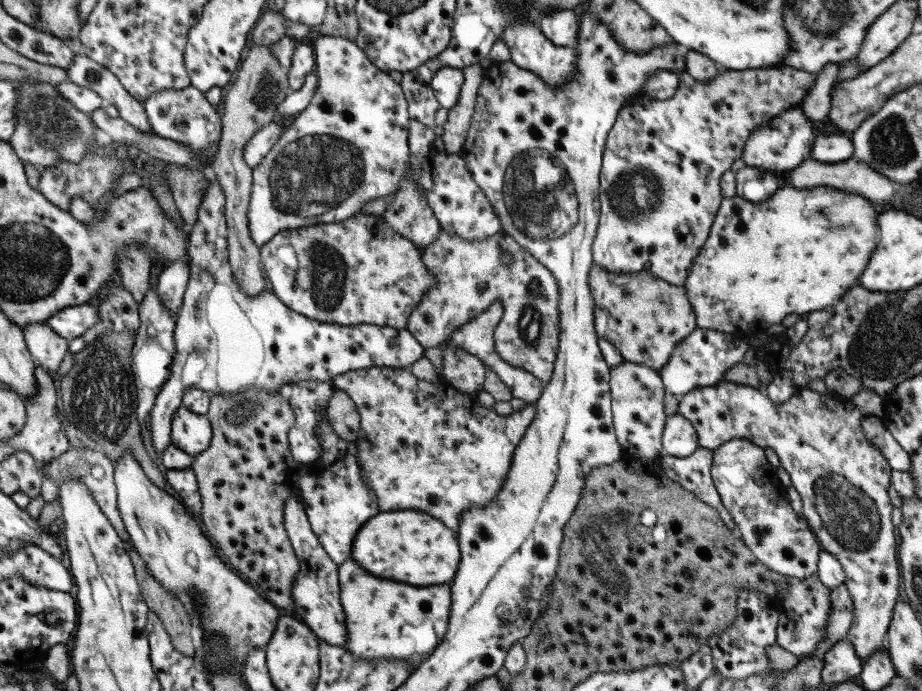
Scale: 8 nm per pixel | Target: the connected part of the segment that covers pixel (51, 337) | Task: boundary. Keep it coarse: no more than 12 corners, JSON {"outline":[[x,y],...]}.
{"outline":[[29,322],[23,340],[35,365],[54,373],[68,345],[47,324]]}

